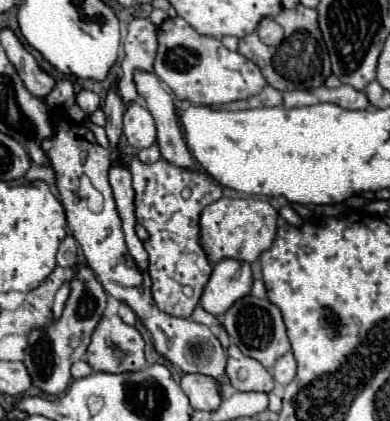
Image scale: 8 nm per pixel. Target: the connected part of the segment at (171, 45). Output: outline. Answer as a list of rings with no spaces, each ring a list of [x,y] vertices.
[[[180,16],[168,18],[158,28],[158,54],[154,62],[156,74],[170,86],[178,100],[190,104],[224,106],[238,100],[248,100],[262,92],[266,80],[258,66],[246,56],[228,50],[218,38],[198,34]]]

